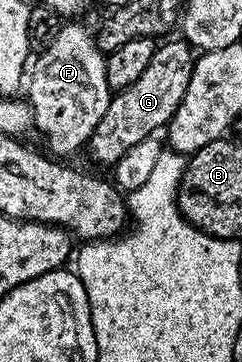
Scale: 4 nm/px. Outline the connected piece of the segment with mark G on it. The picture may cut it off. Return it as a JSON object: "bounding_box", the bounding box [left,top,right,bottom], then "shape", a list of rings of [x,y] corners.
{"bounding_box":[88,38,196,165],"shape":[[[174,38],[166,41],[171,43],[163,47],[162,44],[155,46],[148,69],[144,69],[132,85],[117,92],[111,98],[108,109],[104,109],[104,117],[100,117],[100,125],[96,125],[88,144],[90,155],[96,162],[115,165],[134,145],[161,132],[176,113],[184,97],[184,89],[188,89],[196,55],[189,43]]]}

